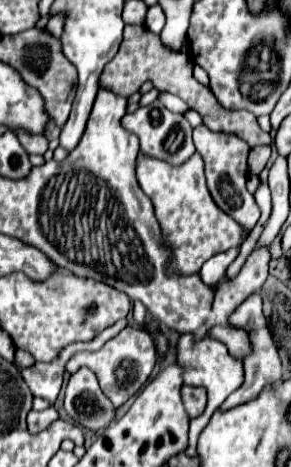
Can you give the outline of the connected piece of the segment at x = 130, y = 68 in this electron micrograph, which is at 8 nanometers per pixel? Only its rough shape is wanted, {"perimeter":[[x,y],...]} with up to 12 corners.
{"perimeter":[[143,26],[101,74],[121,96],[151,80],[201,114],[213,132],[271,144],[249,110],[225,110],[193,78],[187,54],[167,50]]}

